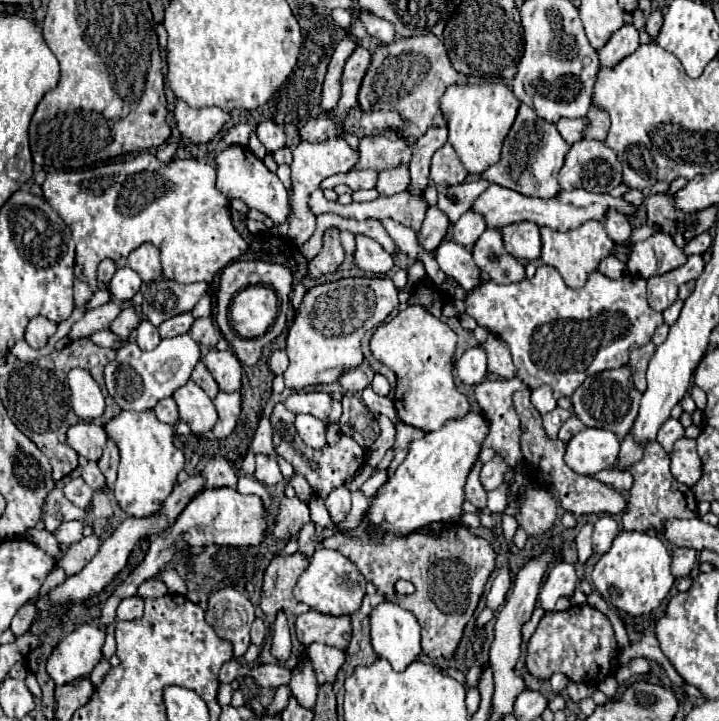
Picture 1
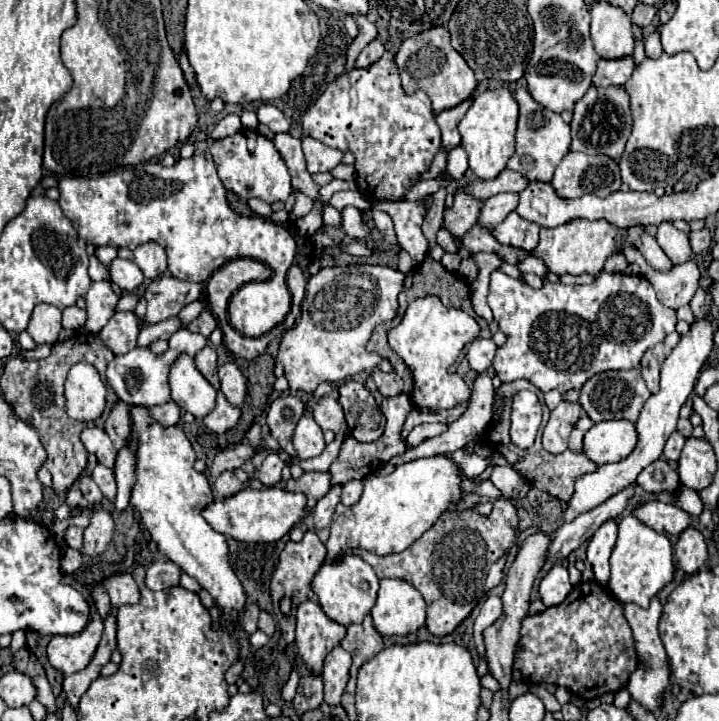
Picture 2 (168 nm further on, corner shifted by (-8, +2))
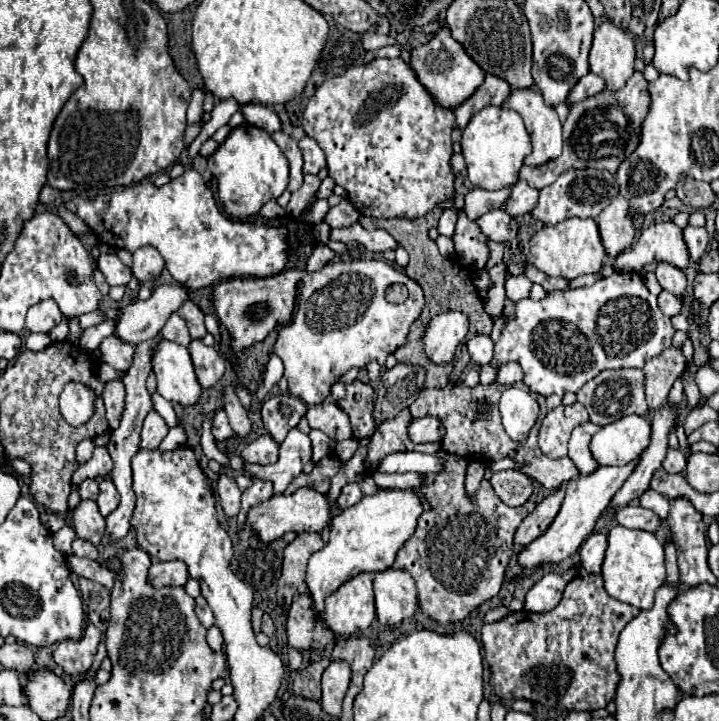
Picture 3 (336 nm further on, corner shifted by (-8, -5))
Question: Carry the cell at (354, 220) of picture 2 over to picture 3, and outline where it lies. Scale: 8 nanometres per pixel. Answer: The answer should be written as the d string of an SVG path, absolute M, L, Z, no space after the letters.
M343 199L339 205L331 207L327 217L325 217L325 223L331 227L331 229L343 229L343 227L351 227L359 221L359 211L353 207L353 203L349 199Z

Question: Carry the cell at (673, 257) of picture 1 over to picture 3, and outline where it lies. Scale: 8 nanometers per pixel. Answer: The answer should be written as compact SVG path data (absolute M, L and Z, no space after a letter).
M657 221L645 227L637 245L623 251L613 269L617 273L627 273L631 267L641 267L651 261L665 261L677 269L687 269L689 249L683 239L683 231L673 221Z

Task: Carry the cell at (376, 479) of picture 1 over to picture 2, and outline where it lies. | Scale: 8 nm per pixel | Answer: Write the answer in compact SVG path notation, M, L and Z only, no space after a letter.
M479 374L475 384L473 384L473 390L471 390L471 402L469 402L469 408L465 410L465 414L455 420L447 432L443 432L441 436L435 436L435 438L429 438L425 442L421 442L419 446L407 450L403 456L395 456L393 460L389 460L391 464L399 466L399 464L405 464L405 462L411 462L411 460L417 460L417 458L425 458L425 456L433 456L433 454L443 454L443 452L453 452L453 450L459 450L463 448L467 442L475 442L481 438L481 434L485 432L485 428L489 426L493 418L493 384L491 384L491 376L489 374Z

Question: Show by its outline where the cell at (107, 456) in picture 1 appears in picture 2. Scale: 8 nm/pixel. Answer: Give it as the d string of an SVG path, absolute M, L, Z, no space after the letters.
M117 400L111 414L105 420L105 432L111 436L115 448L119 450L123 446L123 440L131 432L131 416L129 416L129 404L123 400Z

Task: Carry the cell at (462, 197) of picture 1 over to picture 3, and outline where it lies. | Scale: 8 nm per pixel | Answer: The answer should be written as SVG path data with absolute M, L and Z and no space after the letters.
M635 71L625 87L617 91L605 89L601 91L601 95L585 99L581 103L581 109L577 109L577 113L571 107L571 113L563 123L563 155L541 167L523 165L519 171L519 181L525 181L535 189L543 189L571 167L573 169L595 167L617 173L623 159L629 157L637 149L637 143L641 141L641 123L649 111L649 93L645 91L645 87L647 81L643 73Z

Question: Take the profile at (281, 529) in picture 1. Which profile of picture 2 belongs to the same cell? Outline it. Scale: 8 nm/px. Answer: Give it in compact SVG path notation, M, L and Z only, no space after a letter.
M305 472L299 480L295 480L295 478L287 480L287 490L303 492L309 498L309 502L307 502L309 510L313 510L317 500L323 498L329 488L331 488L331 474L329 472Z

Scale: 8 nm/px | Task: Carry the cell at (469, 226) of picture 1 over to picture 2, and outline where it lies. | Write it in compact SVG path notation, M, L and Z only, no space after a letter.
M509 192L509 194L497 194L497 196L491 196L483 210L481 210L481 216L479 216L479 224L487 226L489 230L493 230L497 224L501 224L501 220L505 220L505 216L509 212L513 212L517 208L517 200L519 200L519 194L517 192Z

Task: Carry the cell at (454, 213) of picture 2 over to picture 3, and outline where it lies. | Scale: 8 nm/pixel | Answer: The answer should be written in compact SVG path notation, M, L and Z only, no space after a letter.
M503 187L499 191L487 191L487 189L471 189L465 195L465 207L463 213L475 221L481 215L485 215L491 209L499 209L501 203L511 195L511 187Z

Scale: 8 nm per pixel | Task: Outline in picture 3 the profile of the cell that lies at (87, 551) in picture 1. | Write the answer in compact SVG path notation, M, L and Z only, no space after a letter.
M81 501L77 509L71 513L73 517L73 529L77 531L77 537L87 539L93 545L99 545L105 533L105 519L99 513L99 507L95 501Z

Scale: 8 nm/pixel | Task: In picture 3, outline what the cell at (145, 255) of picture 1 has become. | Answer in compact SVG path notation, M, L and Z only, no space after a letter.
M141 247L133 253L131 271L139 283L155 281L163 269L165 269L165 261L155 247Z

